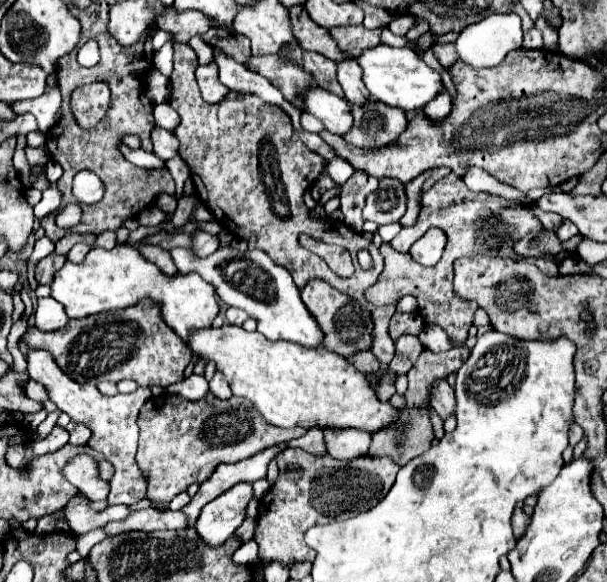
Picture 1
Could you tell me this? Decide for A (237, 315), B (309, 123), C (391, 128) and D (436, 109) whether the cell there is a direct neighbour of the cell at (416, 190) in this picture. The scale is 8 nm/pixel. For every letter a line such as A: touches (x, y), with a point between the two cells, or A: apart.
A: apart
B: apart
C: apart
D: apart

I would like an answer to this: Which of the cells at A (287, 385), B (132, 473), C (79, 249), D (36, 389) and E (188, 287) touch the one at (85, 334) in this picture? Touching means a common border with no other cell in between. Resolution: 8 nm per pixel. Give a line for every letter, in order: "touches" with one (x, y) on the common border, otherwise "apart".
A: touches (189, 347)
B: touches (62, 368)
C: apart
D: apart
E: touches (131, 306)

